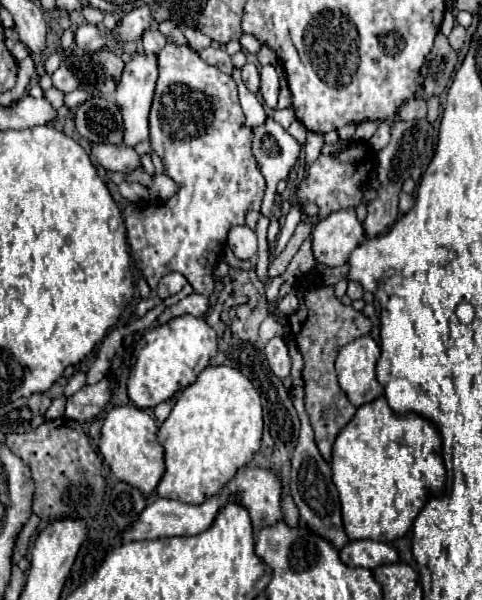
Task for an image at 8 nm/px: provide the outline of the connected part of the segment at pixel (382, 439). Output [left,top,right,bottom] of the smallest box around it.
[332,396,444,542]

